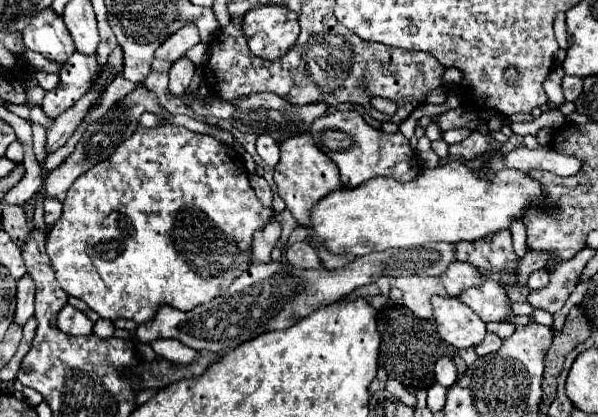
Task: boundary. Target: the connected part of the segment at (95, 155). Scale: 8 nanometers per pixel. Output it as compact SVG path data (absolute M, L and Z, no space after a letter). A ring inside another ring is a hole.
M137 85L135 91L133 91L129 97L121 99L105 117L101 117L97 123L89 125L87 131L85 131L85 135L83 135L81 141L77 143L75 151L73 151L57 169L53 169L53 171L47 173L47 177L45 177L45 181L43 181L43 185L45 185L45 197L53 197L53 199L57 199L57 201L63 201L65 195L67 195L67 191L69 191L69 187L73 185L73 181L75 181L79 175L83 175L85 171L89 171L89 169L91 169L93 165L97 165L99 161L105 161L105 159L117 149L117 143L123 143L129 135L133 135L133 131L135 131L137 125L139 125L137 119L139 119L139 115L145 113L145 111L155 113L155 115L159 115L159 117L165 117L165 109L159 105L157 97L155 97L151 91L147 91L143 85Z

